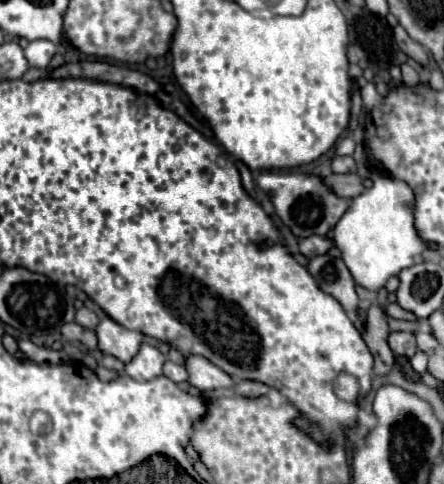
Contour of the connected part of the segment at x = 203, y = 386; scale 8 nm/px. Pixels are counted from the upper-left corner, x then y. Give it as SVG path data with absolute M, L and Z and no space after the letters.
M201 356L201 364L189 364L187 362L187 372L189 372L189 382L199 388L199 390L229 390L233 388L233 380L229 374L225 374L221 368L211 364Z

